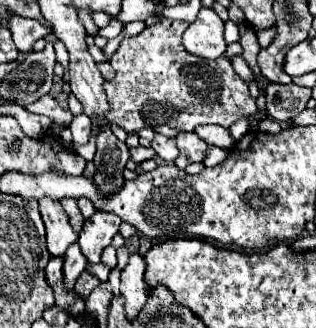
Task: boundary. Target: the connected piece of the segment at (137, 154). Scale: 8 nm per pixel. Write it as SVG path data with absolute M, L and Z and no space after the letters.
M142 146L132 148L132 150L130 150L130 154L132 154L132 160L134 160L136 164L142 164L144 160L153 159L154 156L156 156L154 148L142 148Z

